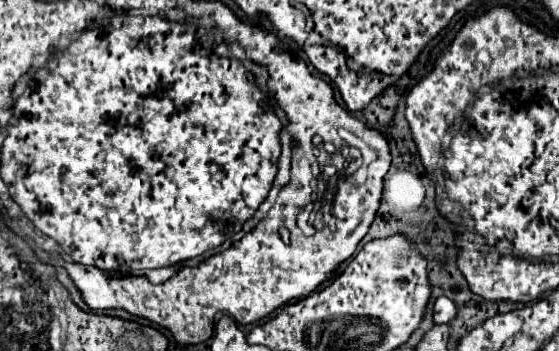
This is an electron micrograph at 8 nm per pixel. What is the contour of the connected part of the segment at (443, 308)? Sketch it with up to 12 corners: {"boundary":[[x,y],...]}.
{"boundary":[[436,298],[434,324],[446,324],[456,316],[452,300]]}

